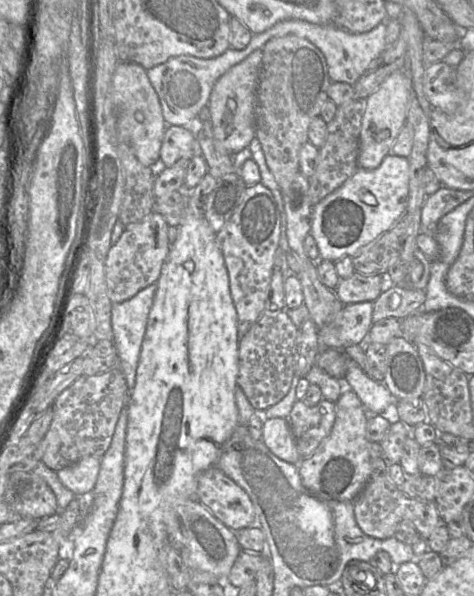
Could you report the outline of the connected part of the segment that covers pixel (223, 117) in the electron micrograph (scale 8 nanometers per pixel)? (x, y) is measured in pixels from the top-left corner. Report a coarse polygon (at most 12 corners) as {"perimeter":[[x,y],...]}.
{"perimeter":[[261,49],[223,74],[207,107],[215,148],[255,138]]}

